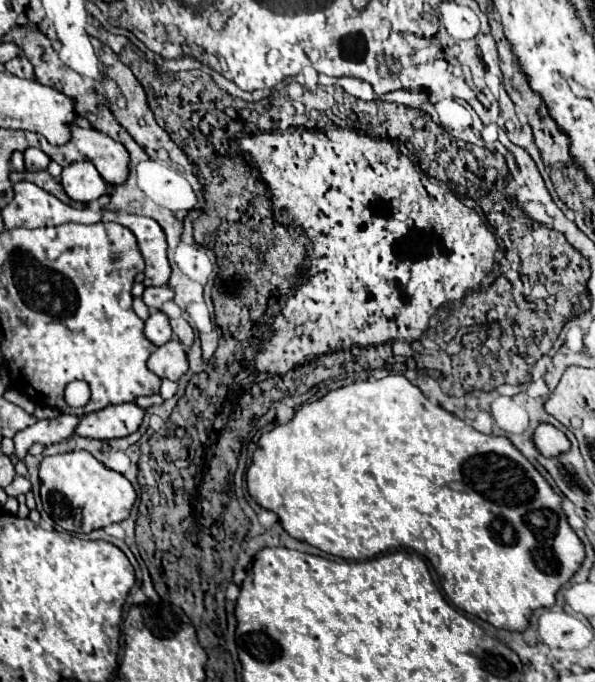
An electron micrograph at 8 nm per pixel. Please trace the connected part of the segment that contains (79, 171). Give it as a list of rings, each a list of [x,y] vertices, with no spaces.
[[[77,161],[65,167],[61,173],[61,185],[65,193],[79,203],[95,201],[107,193],[107,185],[101,179],[99,171],[93,167],[93,163],[85,161]]]

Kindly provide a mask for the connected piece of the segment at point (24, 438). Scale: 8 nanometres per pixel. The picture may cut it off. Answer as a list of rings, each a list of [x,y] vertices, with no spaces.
[[[59,415],[55,419],[41,419],[31,427],[25,427],[15,435],[15,453],[19,459],[25,457],[27,449],[33,443],[41,445],[53,445],[63,439],[69,439],[73,435],[73,429],[77,427],[79,417],[77,415]]]

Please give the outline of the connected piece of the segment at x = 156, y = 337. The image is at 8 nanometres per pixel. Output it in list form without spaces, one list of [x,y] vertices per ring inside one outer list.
[[[155,311],[149,315],[149,319],[145,321],[145,327],[143,327],[143,333],[153,345],[165,345],[167,341],[173,339],[169,319],[163,311]]]

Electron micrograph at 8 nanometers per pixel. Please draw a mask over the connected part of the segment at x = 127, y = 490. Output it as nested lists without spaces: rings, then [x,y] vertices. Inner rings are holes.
[[[87,451],[43,457],[39,465],[39,479],[45,513],[69,533],[73,533],[77,527],[89,533],[93,529],[103,529],[111,523],[119,523],[129,517],[137,499],[133,485],[121,473],[107,469]]]

